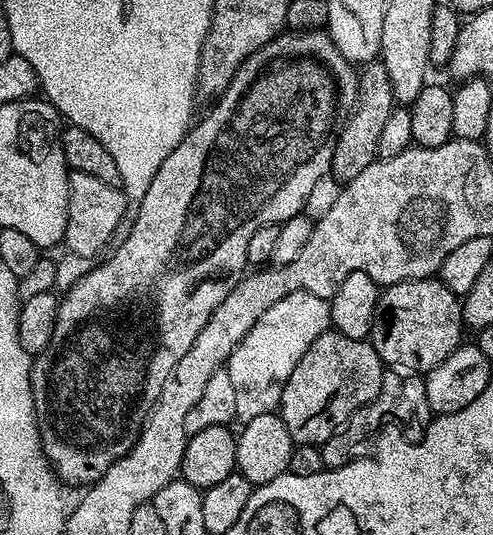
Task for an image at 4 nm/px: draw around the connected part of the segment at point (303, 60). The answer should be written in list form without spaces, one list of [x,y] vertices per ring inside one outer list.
[[[284,30],[270,39],[263,47],[258,47],[231,78],[231,83],[222,95],[214,100],[215,108],[196,122],[187,132],[187,136],[161,161],[161,169],[157,169],[157,177],[153,177],[145,197],[141,201],[140,212],[133,222],[132,232],[120,248],[112,250],[104,263],[96,262],[89,273],[71,288],[62,292],[59,308],[57,309],[57,325],[53,325],[53,337],[49,345],[40,355],[31,360],[31,392],[35,402],[35,416],[39,422],[39,436],[43,446],[43,455],[55,470],[56,476],[64,484],[83,483],[90,485],[134,447],[139,430],[143,428],[143,421],[151,413],[151,408],[161,397],[161,389],[169,381],[169,373],[189,353],[189,345],[197,341],[197,333],[209,321],[213,309],[225,301],[225,297],[235,288],[245,268],[248,266],[247,250],[249,237],[257,233],[262,227],[282,225],[293,216],[300,214],[307,203],[307,198],[315,191],[315,186],[324,178],[328,178],[333,149],[341,129],[347,123],[347,118],[355,110],[355,100],[359,97],[359,71],[356,64],[351,63],[337,49],[326,30],[322,31],[292,31]]]

